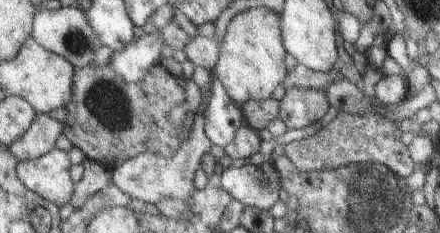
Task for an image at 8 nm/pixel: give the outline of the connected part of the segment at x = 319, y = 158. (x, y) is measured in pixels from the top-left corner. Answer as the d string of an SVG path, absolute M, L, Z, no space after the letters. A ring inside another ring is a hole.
M337 110L331 121L316 133L301 140L290 141L283 145L282 149L284 149L284 155L297 167L297 171L320 171L355 163L379 163L391 169L398 177L405 178L415 165L407 154L407 147L400 142L401 131L398 127L398 122L389 123L378 119L371 113L352 115Z

